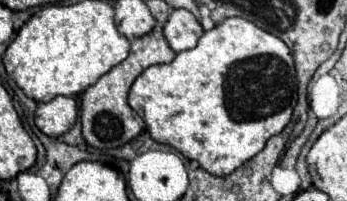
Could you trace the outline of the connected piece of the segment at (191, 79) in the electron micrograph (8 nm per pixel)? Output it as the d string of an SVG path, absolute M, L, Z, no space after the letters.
M245 18L223 20L205 32L195 48L179 52L173 62L147 68L129 90L129 106L143 118L151 138L173 146L189 160L197 160L213 176L231 174L259 154L265 142L289 124L295 100L297 80L291 50L281 38Z

